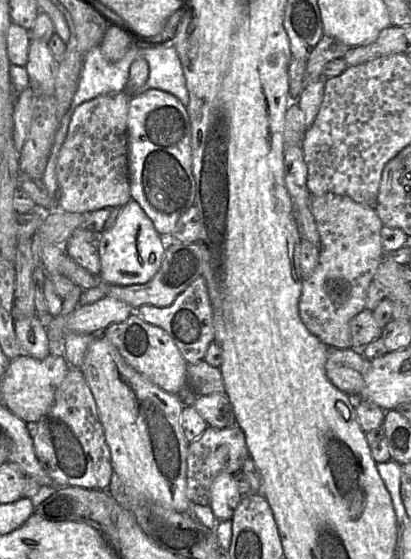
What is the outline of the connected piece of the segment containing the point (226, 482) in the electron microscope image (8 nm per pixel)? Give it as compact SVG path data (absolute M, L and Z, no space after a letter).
M223 473L217 476L212 484L210 503L217 522L231 520L243 496L238 489L234 474Z

